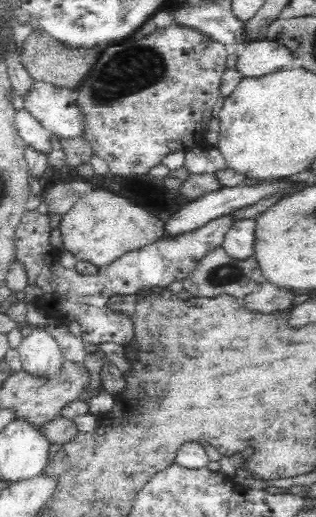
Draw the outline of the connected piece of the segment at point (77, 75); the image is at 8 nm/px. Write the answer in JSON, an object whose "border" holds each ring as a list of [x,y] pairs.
{"border":[[[34,28],[34,32],[26,38],[26,42],[20,50],[20,56],[22,56],[24,68],[30,72],[32,80],[44,80],[44,82],[50,82],[50,84],[66,86],[70,90],[76,90],[82,84],[82,80],[92,70],[92,64],[98,60],[98,52],[94,48],[66,46],[66,44],[54,40],[50,34],[46,34],[40,28]]]}

